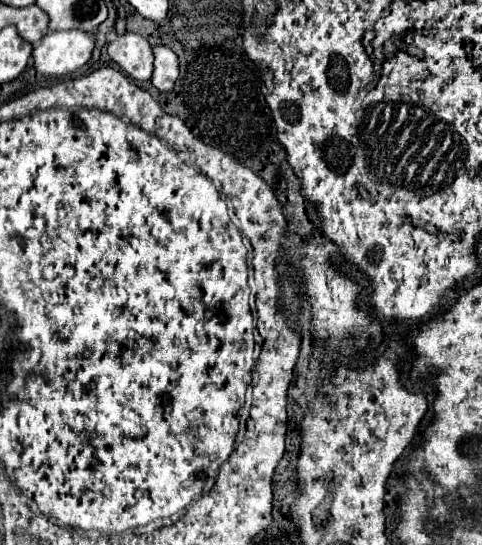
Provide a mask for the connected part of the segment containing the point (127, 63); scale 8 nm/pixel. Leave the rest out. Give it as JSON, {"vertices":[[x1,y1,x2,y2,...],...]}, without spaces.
{"vertices":[[124,33,108,45,108,55,120,65,120,69,136,79,146,81,152,75,152,49,150,43,138,33]]}

